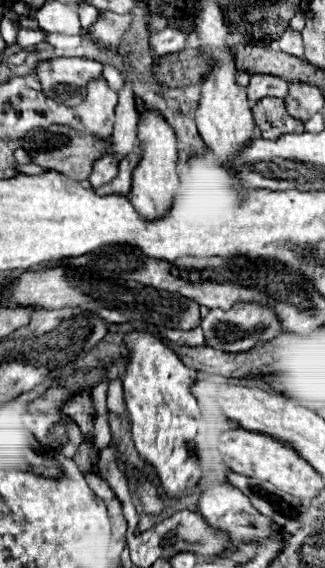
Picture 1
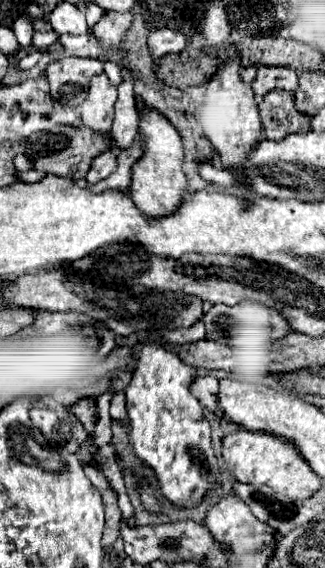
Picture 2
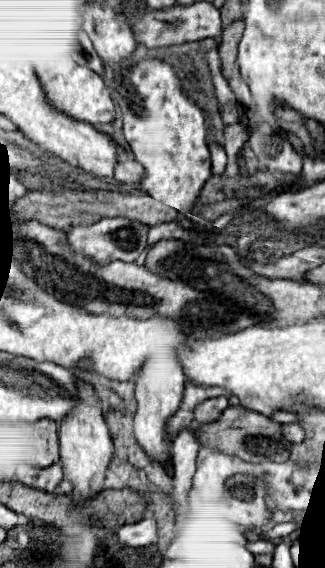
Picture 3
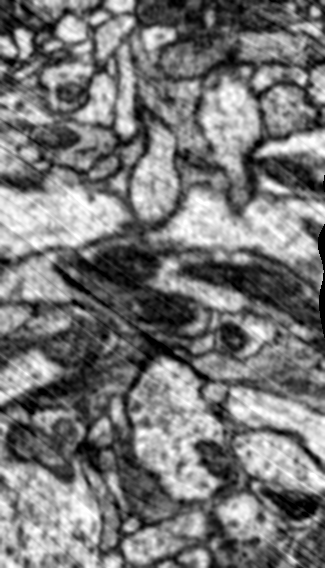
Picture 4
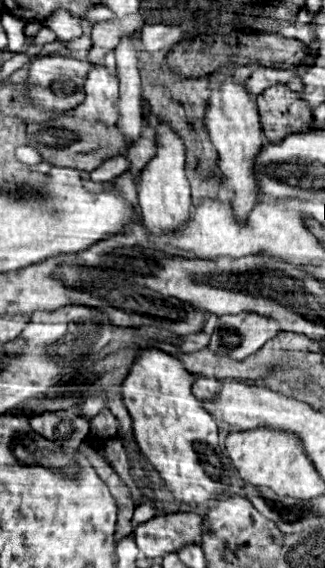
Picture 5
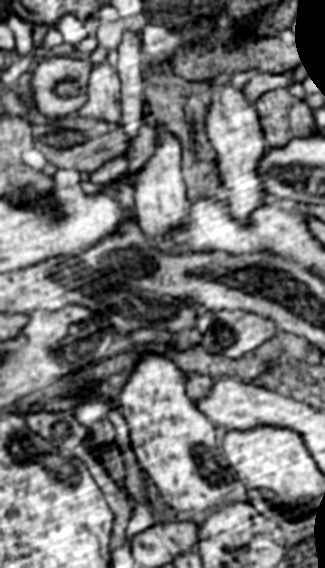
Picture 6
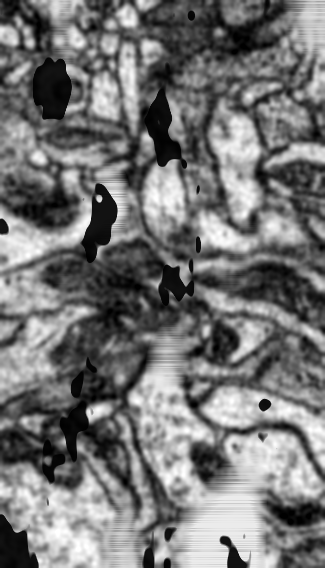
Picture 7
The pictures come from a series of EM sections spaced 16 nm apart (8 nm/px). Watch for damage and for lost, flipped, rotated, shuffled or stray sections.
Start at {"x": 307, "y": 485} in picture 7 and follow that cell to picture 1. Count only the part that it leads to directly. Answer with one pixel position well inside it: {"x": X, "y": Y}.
{"x": 250, "y": 454}

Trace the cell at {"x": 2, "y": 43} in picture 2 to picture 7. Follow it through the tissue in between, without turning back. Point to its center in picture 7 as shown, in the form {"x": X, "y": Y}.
{"x": 10, "y": 38}

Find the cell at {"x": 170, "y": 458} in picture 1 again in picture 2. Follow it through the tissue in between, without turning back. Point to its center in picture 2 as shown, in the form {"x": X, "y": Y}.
{"x": 169, "y": 430}

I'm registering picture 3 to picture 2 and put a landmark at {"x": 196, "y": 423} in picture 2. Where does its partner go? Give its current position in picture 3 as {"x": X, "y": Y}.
{"x": 137, "y": 138}

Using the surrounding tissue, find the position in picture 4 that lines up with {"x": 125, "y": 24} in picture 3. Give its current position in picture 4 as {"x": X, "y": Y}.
{"x": 229, "y": 529}

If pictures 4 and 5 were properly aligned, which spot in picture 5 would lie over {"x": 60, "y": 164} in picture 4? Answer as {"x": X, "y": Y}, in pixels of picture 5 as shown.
{"x": 59, "y": 167}

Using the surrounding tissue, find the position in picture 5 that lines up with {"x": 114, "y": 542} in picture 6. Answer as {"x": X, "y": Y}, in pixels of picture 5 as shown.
{"x": 119, "y": 533}

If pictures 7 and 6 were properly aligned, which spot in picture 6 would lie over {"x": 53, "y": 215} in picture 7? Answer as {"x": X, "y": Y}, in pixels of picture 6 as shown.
{"x": 53, "y": 217}

